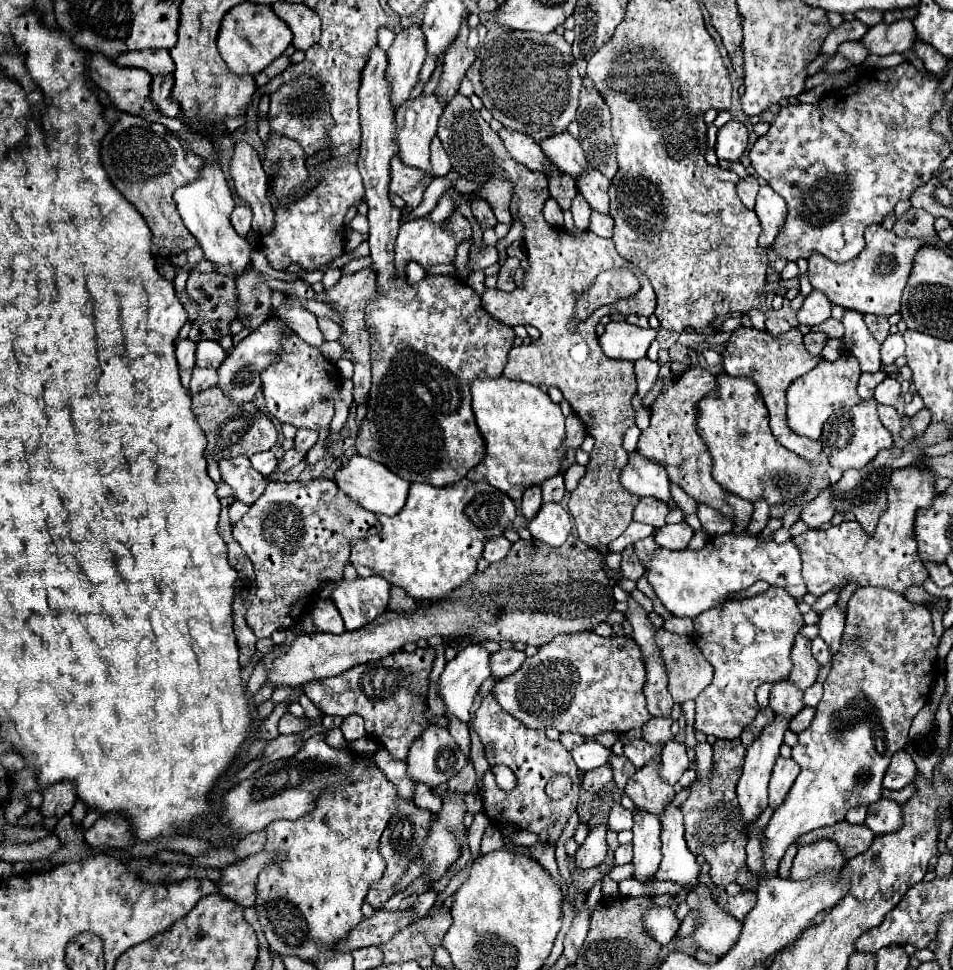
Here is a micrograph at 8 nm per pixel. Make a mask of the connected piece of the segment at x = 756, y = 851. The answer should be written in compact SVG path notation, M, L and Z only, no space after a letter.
M749 837L747 843L747 867L755 875L763 871L763 851L761 851L761 841L757 837Z

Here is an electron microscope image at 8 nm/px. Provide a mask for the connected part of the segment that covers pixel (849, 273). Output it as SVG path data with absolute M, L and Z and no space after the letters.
M871 225L865 231L865 249L847 263L835 263L823 255L811 255L809 261L809 281L813 289L827 295L827 299L835 305L855 309L859 313L873 313L889 317L899 311L901 293L905 289L907 277L911 273L915 253L927 243L919 239L903 239L893 231L887 231L883 225Z

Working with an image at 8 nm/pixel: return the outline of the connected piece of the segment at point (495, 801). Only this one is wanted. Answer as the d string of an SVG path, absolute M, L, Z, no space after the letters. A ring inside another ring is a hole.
M489 693L481 701L481 707L475 711L473 729L483 741L485 757L489 765L491 767L507 765L517 775L517 787L513 791L499 789L491 769L483 775L483 813L495 825L515 825L519 829L539 835L541 843L557 845L569 817L577 809L577 799L579 799L579 773L575 761L571 759L571 753L559 741L547 739L545 731L527 729L523 727L521 721L515 721L509 713L501 709L493 693ZM557 773L569 775L573 779L573 789L563 799L553 801L547 797L545 785Z

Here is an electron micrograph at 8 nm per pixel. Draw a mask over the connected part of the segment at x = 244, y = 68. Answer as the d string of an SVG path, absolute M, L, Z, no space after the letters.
M243 1L241 5L235 5L231 11L227 11L227 15L223 17L217 47L223 61L233 73L253 77L261 73L279 55L283 55L285 49L291 45L291 39L291 29L273 13L271 5L255 5Z

